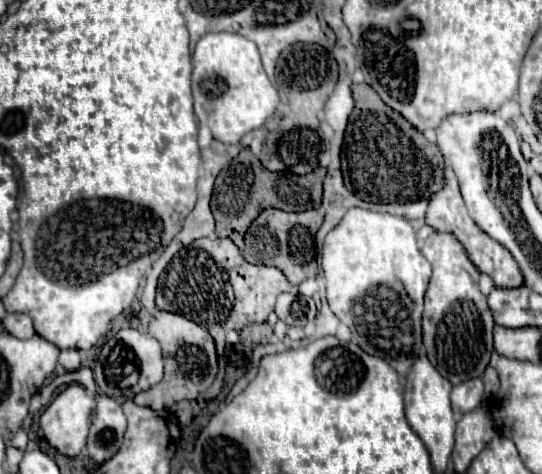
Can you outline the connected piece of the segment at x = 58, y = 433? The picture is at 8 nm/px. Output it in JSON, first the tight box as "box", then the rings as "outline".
{"box":[39,383,95,457],"outline":[[[71,383],[65,391],[61,391],[51,401],[51,405],[41,413],[41,419],[39,419],[39,425],[41,425],[49,445],[53,445],[59,453],[63,453],[67,457],[79,455],[87,443],[87,433],[89,433],[93,409],[95,409],[95,399],[85,391],[83,385]]]}

